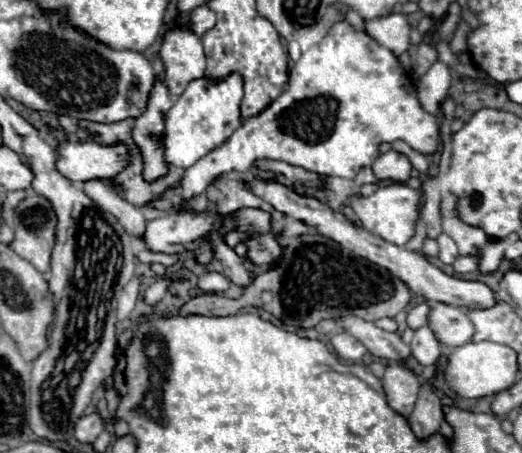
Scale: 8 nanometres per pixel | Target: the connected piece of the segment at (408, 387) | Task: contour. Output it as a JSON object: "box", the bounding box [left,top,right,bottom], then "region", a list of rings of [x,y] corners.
{"box":[382,365,420,415],"region":[[[388,365],[382,377],[388,403],[400,415],[410,415],[420,391],[420,377],[404,365]]]}

